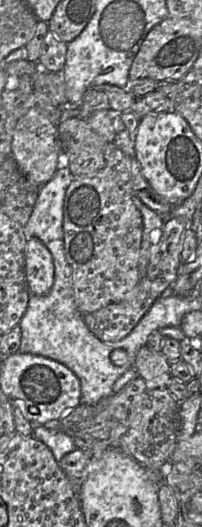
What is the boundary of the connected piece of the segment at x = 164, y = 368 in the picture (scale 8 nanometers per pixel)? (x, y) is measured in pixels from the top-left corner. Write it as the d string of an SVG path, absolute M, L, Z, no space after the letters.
M147 346L138 351L133 368L150 388L168 388L171 379L170 363L162 352L151 351Z

